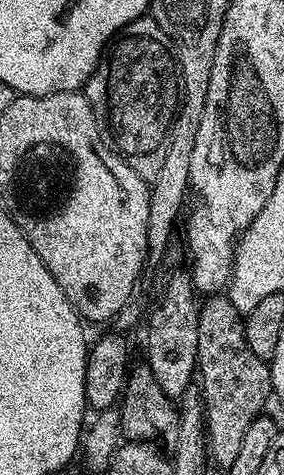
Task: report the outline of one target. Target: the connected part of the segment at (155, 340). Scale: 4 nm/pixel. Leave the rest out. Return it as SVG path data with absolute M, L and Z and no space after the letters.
M185 270L178 271L166 283L162 296L158 299L158 308L149 312L145 320L146 327L146 359L145 366L152 369L156 381L160 381L160 389L168 393L168 397L178 401L183 398L196 379L198 366L198 309L200 296L194 290L194 281Z

